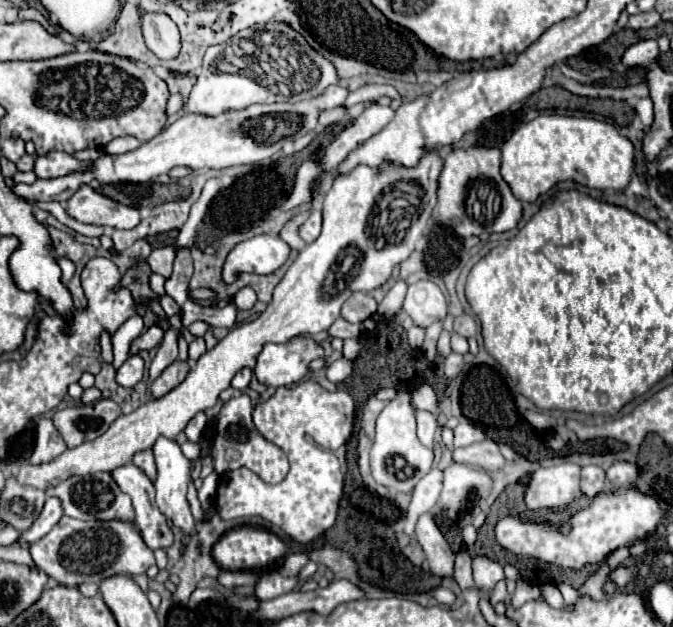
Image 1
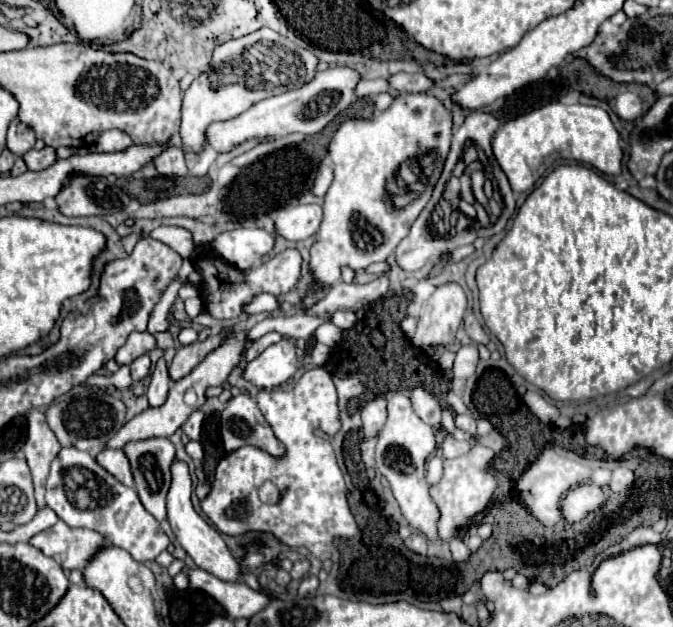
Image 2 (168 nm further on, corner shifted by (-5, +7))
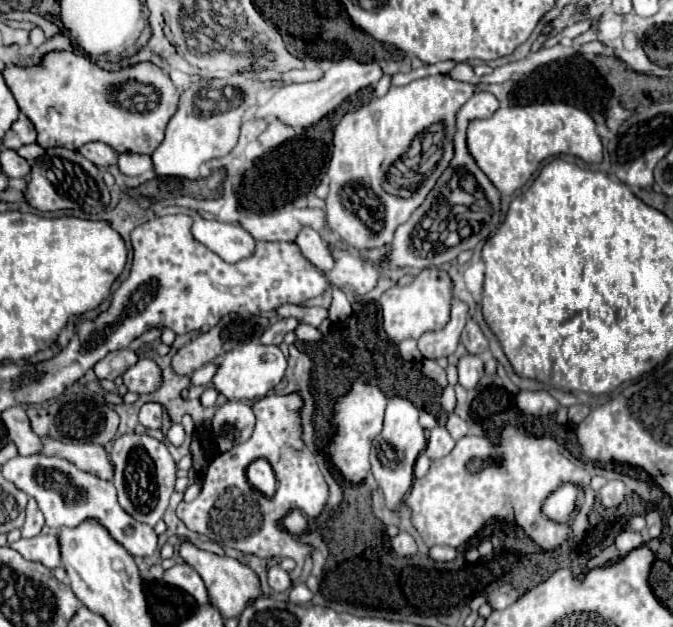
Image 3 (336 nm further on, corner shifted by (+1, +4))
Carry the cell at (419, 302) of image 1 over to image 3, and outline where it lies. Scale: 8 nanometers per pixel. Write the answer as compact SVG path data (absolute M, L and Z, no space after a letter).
M454 300L452 308L452 318L442 328L442 332L428 332L418 340L418 348L424 358L442 358L454 354L458 342L460 342L460 332L464 330L468 320L468 304L466 304L466 318L464 318L464 302Z

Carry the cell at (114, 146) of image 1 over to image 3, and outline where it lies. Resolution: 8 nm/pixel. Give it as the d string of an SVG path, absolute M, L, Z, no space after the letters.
M98 142L84 144L78 152L86 156L90 162L94 162L96 166L110 166L110 164L116 164L118 160L118 154L112 148L106 148L106 144L98 144Z

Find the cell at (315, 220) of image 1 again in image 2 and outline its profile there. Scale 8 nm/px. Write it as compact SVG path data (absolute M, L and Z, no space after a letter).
M296 205L286 211L282 211L276 217L276 229L278 235L300 241L312 237L322 221L322 207L320 205Z

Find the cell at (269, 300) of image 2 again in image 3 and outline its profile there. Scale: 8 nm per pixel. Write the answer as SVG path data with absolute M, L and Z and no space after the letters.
M282 306L276 310L282 318L296 318L304 324L310 324L310 326L320 326L320 322L324 318L328 318L328 310L322 308L322 306Z

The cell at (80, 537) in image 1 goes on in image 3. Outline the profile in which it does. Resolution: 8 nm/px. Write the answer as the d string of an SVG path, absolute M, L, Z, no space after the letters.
M54 532L40 534L40 536L30 538L30 540L20 538L18 542L10 544L10 548L20 552L26 560L40 562L50 570L60 566L60 548L58 548L58 540L56 540Z

